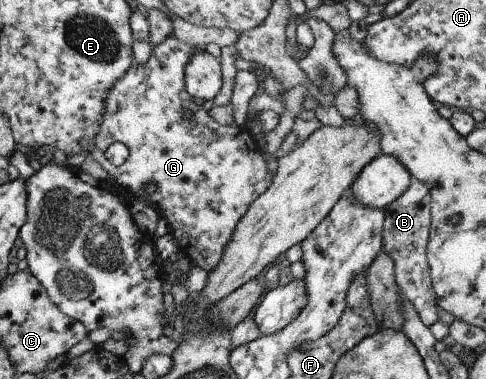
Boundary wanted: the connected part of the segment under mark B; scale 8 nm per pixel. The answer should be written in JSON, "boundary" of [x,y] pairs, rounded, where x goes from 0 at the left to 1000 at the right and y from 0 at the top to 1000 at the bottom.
{"boundary":[[[846,470],[842,493],[786,551],[790,583],[784,609],[784,662],[800,673],[809,691],[809,726],[815,755],[854,815],[870,858],[883,863],[901,847],[903,815],[893,768],[883,741],[883,707],[877,686],[877,646],[885,599],[885,520],[881,491]]]}

